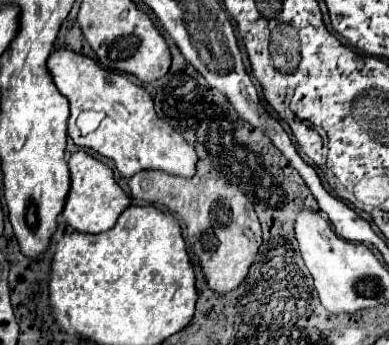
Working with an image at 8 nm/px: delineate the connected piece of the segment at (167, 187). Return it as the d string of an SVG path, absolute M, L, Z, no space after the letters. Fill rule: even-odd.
M207 159L197 161L197 173L193 179L145 169L129 179L129 187L135 199L151 205L163 205L181 217L187 229L187 239L199 257L207 283L213 291L225 295L247 277L247 271L261 245L259 219L255 215L253 203L243 195L243 191L223 173L219 173Z

